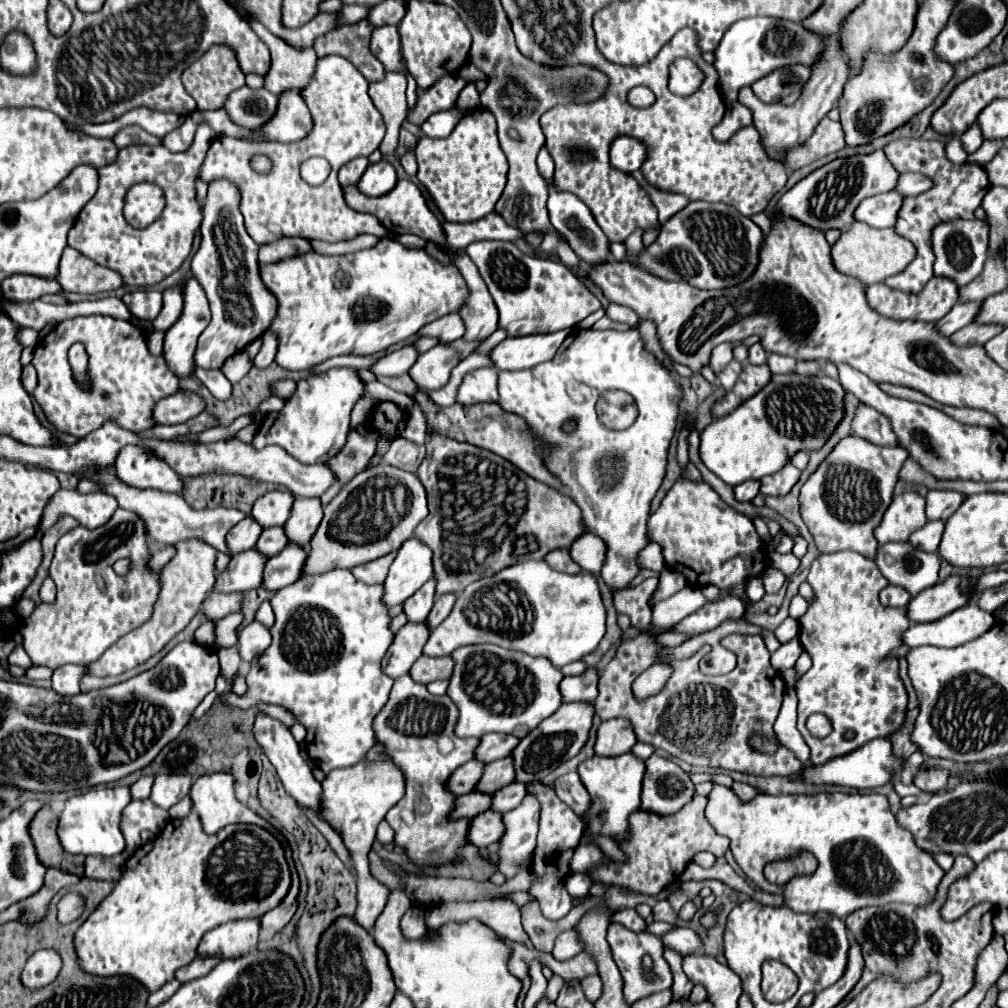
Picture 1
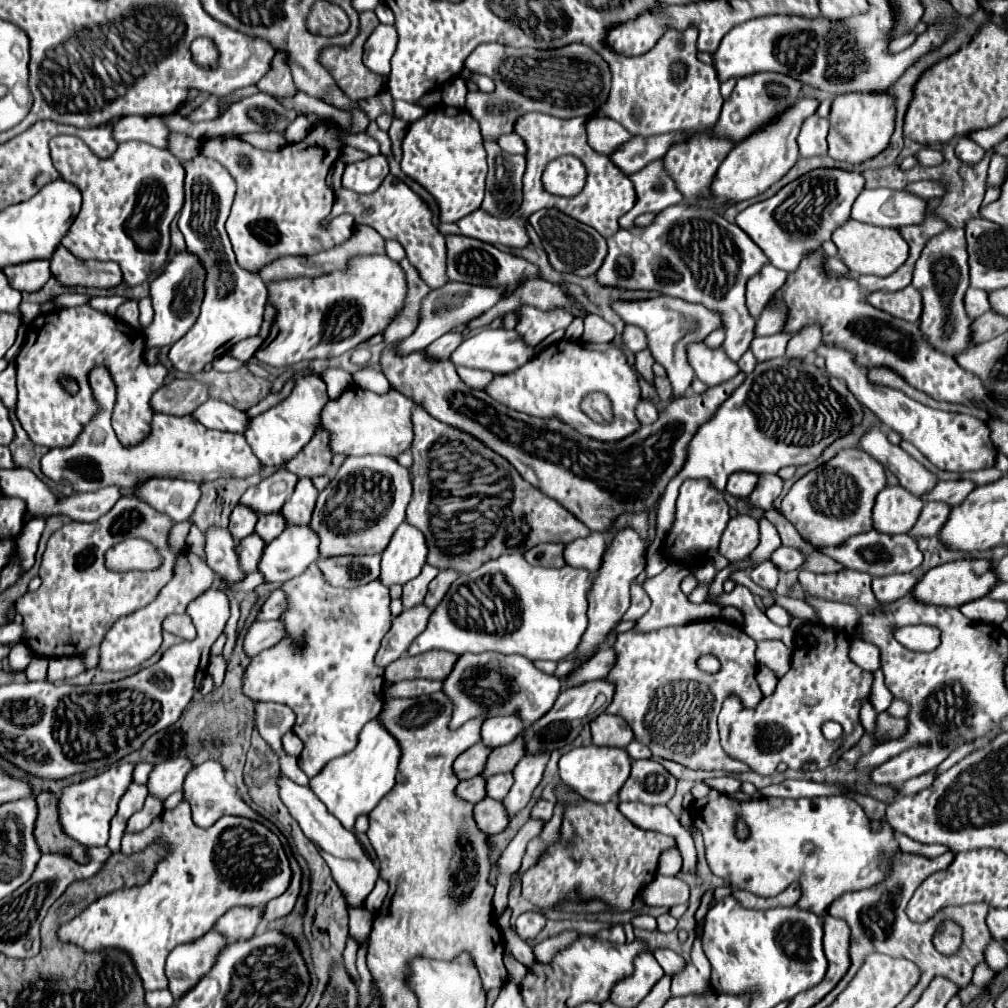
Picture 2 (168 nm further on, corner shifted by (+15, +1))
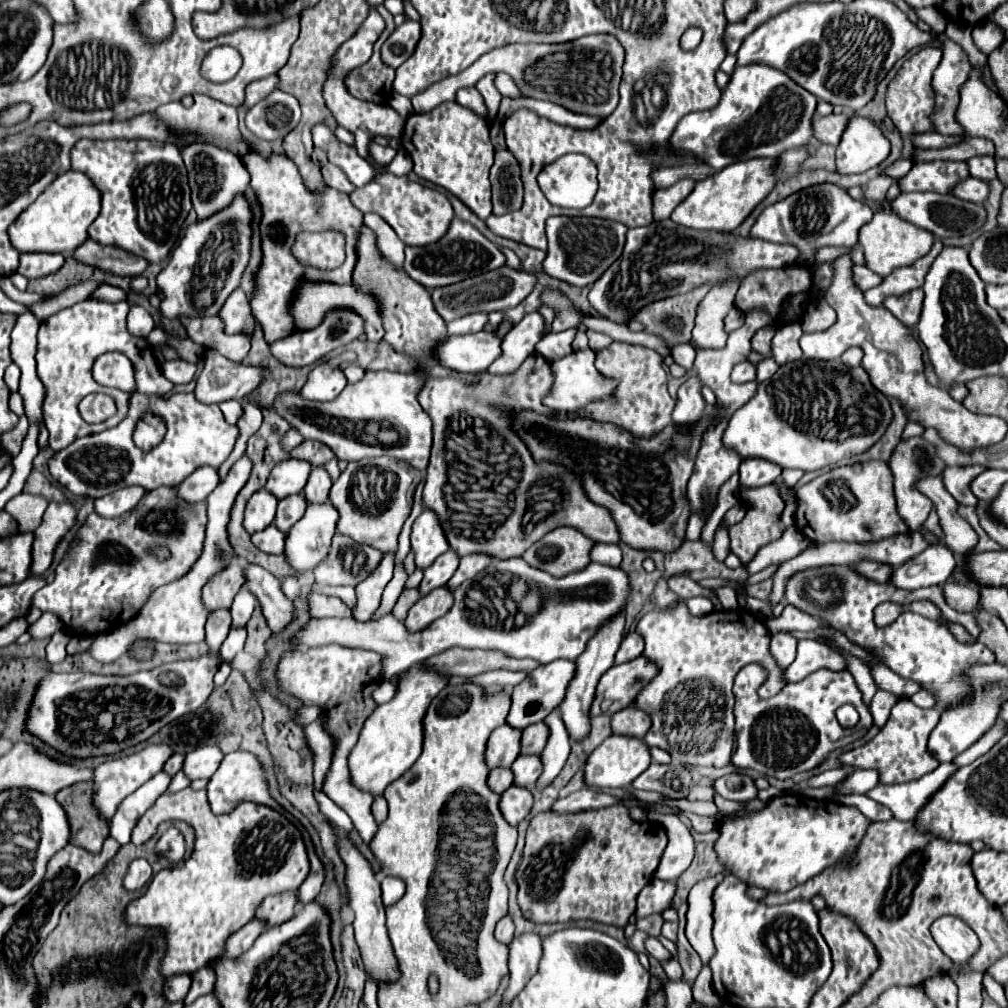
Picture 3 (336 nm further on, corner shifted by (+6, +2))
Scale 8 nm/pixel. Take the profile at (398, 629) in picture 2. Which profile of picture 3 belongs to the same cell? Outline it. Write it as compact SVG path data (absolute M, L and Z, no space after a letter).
M438 587L438 589L430 591L426 597L420 597L412 605L412 609L408 611L408 617L404 621L406 629L410 633L426 629L432 621L436 621L438 617L446 615L452 603L454 603L454 599L452 599L452 593L448 589Z

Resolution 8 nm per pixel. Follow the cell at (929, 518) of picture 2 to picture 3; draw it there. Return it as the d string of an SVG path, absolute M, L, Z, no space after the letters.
M970 467L970 469L944 469L944 485L948 493L958 501L958 505L976 507L978 499L970 493L970 477L976 477L984 469Z

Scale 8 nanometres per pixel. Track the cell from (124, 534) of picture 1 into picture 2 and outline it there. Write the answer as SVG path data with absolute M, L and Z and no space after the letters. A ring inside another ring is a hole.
M123 496L97 522L69 522L57 530L43 554L39 576L43 584L35 592L23 594L15 602L15 610L23 616L25 644L43 658L81 656L87 648L99 646L115 620L147 606L159 590L173 578L177 552L169 546L169 530L173 520L153 510L137 496ZM145 538L163 552L163 566L153 572L111 572L105 566L105 552L125 540Z

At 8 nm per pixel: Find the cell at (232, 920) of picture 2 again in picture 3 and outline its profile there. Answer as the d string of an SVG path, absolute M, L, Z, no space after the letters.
M296 891L280 893L280 895L274 895L274 897L266 897L260 903L260 907L256 909L254 919L260 919L268 927L274 927L274 925L278 925L282 921L288 921L296 913L296 903L298 903Z

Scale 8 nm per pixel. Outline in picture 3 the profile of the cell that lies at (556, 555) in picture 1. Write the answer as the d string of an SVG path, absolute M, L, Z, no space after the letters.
M560 527L536 541L522 557L532 567L544 569L554 577L564 577L590 563L590 545L594 543L576 529Z

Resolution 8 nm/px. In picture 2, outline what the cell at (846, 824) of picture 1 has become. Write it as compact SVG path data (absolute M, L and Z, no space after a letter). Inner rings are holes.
M713 790L707 798L695 800L691 804L691 818L693 824L701 830L703 842L705 842L705 858L715 876L721 876L725 882L733 882L739 890L749 890L755 896L771 898L783 892L789 884L799 882L801 886L801 900L799 908L809 910L813 914L827 914L829 904L839 898L845 892L853 890L865 890L887 876L889 858L899 852L899 846L893 838L891 826L883 824L881 832L871 832L869 816L857 802L849 796L831 796L831 798L761 798L753 802L737 802L727 798L725 794ZM741 816L749 826L749 840L741 842L735 838L735 820Z

